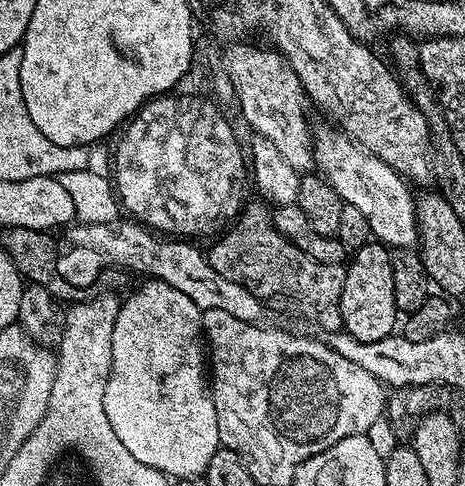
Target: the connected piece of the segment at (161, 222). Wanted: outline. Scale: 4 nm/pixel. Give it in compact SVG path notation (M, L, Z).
M169 92L150 98L130 118L117 149L116 147L114 148L113 183L118 200L122 208L124 210L126 208L134 216L132 217L134 220L137 220L150 230L173 237L196 237L195 235L207 235L213 232L213 234L216 234L221 231L219 230L221 227L224 226L223 228L226 228L242 210L244 195L237 193L237 191L227 191L227 187L223 187L223 181L227 178L226 175L207 175L207 109L209 109L209 105L205 105L205 101L185 101L185 97L179 97L179 101L175 101Z

